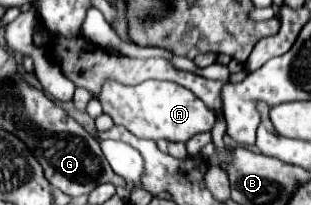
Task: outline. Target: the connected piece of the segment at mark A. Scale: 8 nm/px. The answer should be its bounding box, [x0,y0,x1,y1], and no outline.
[100,81,216,143]

